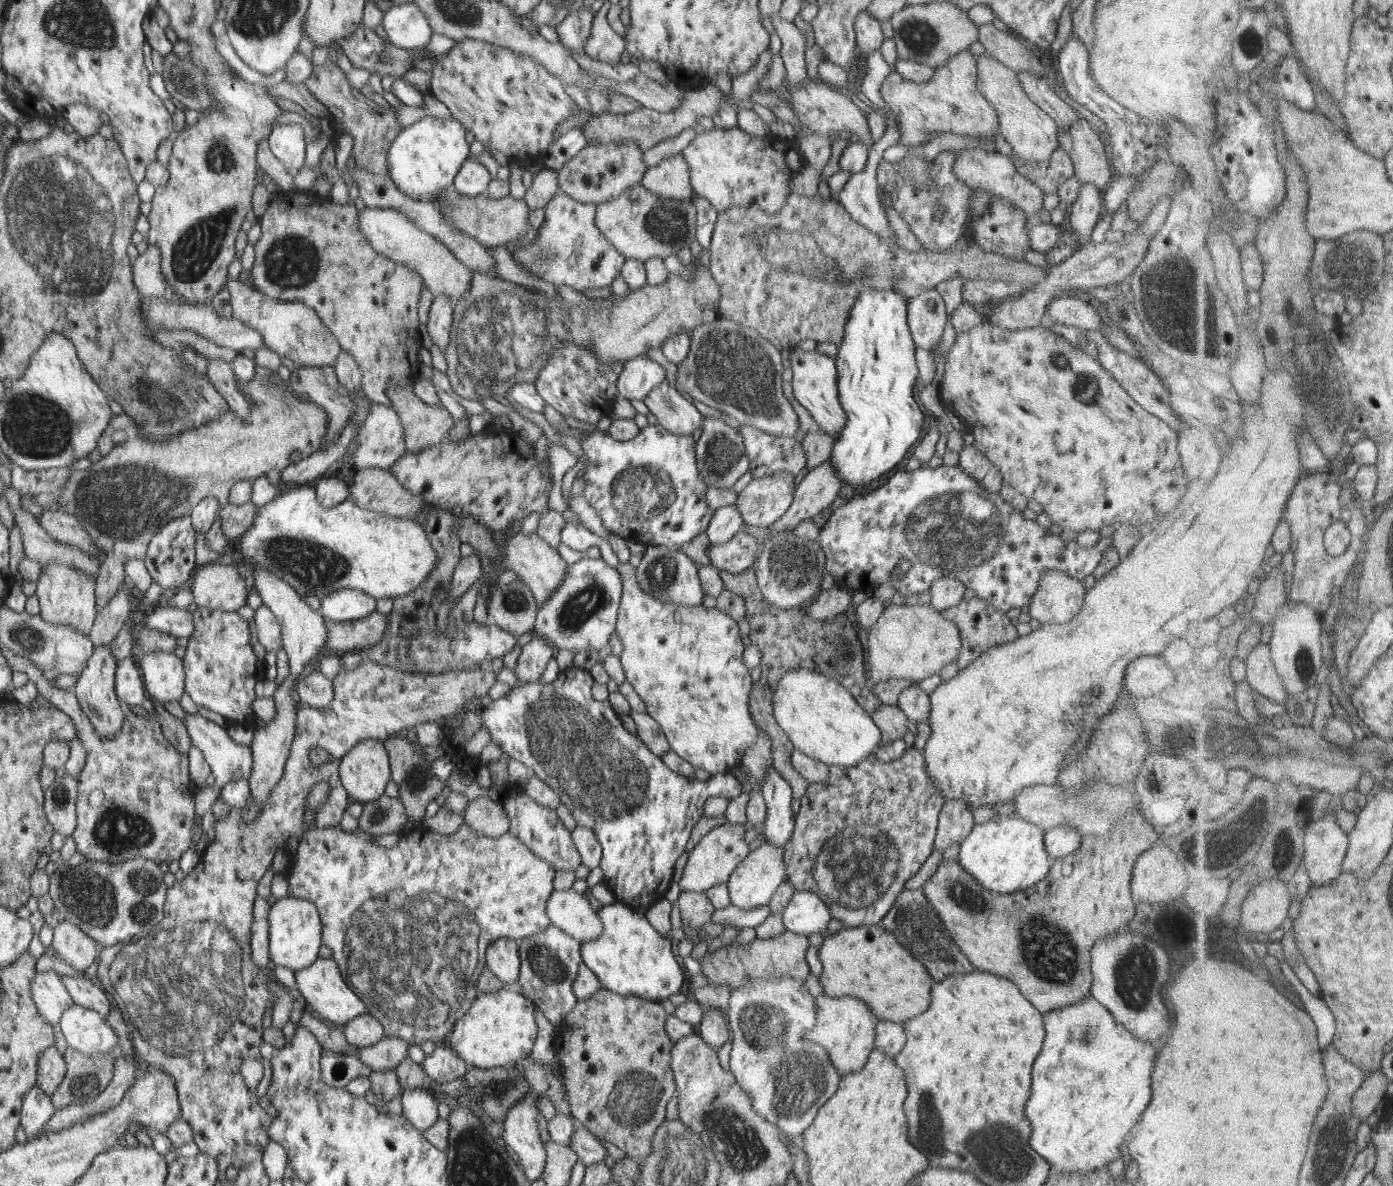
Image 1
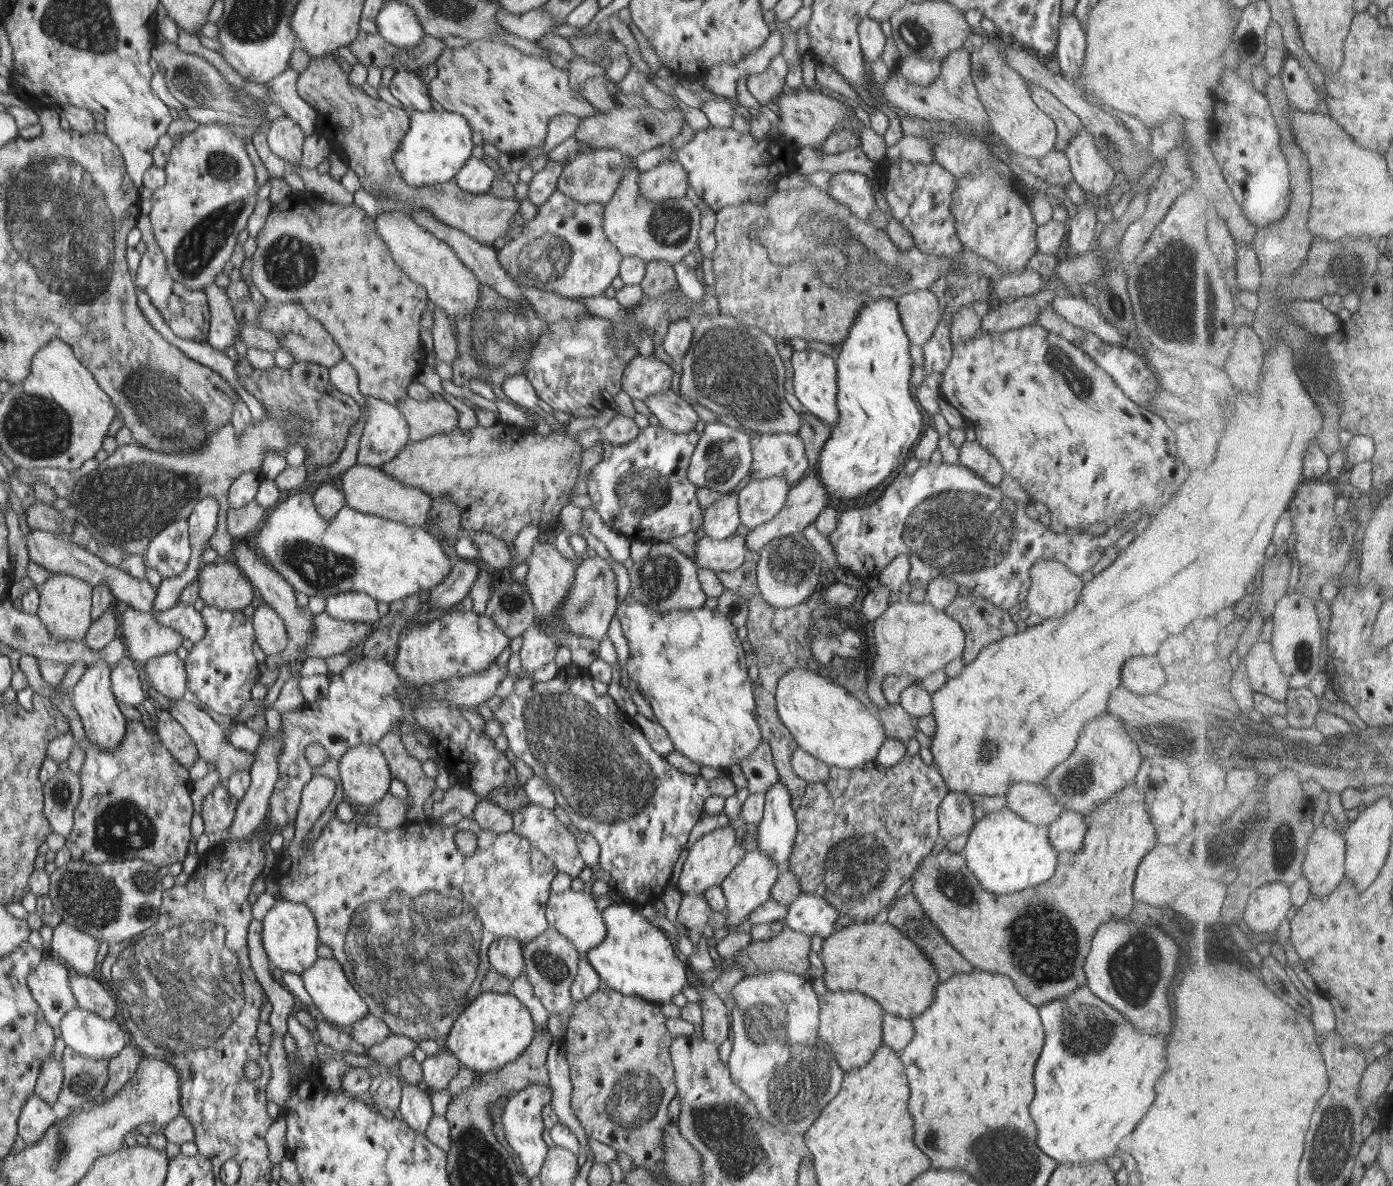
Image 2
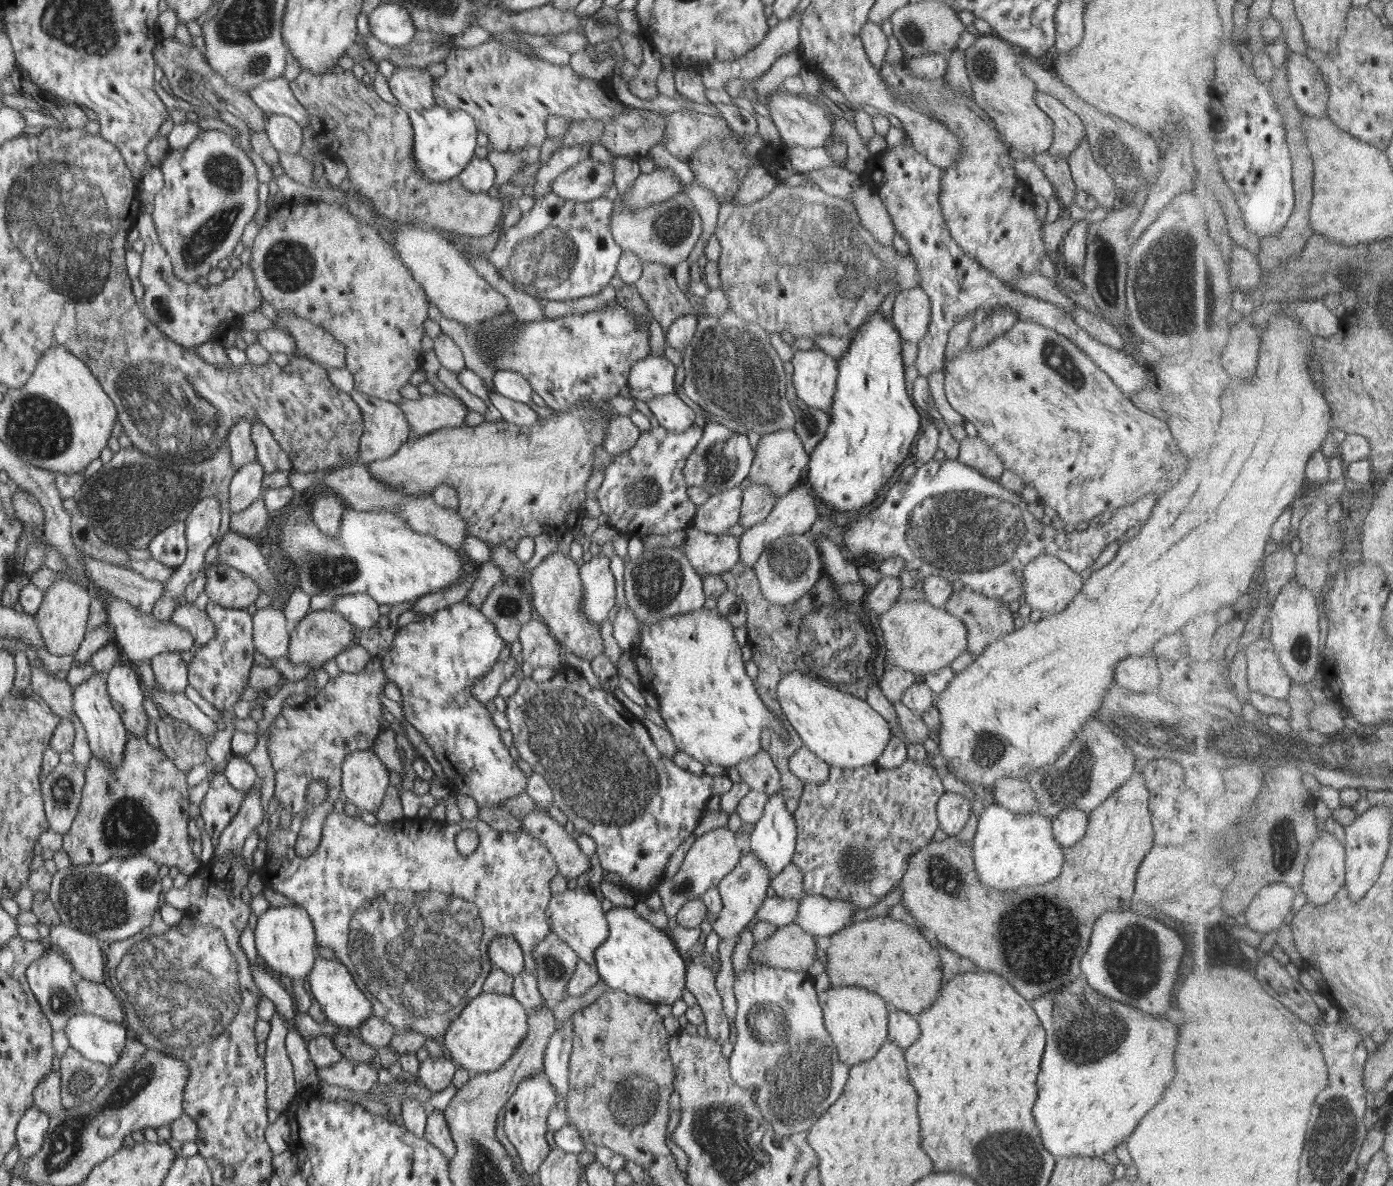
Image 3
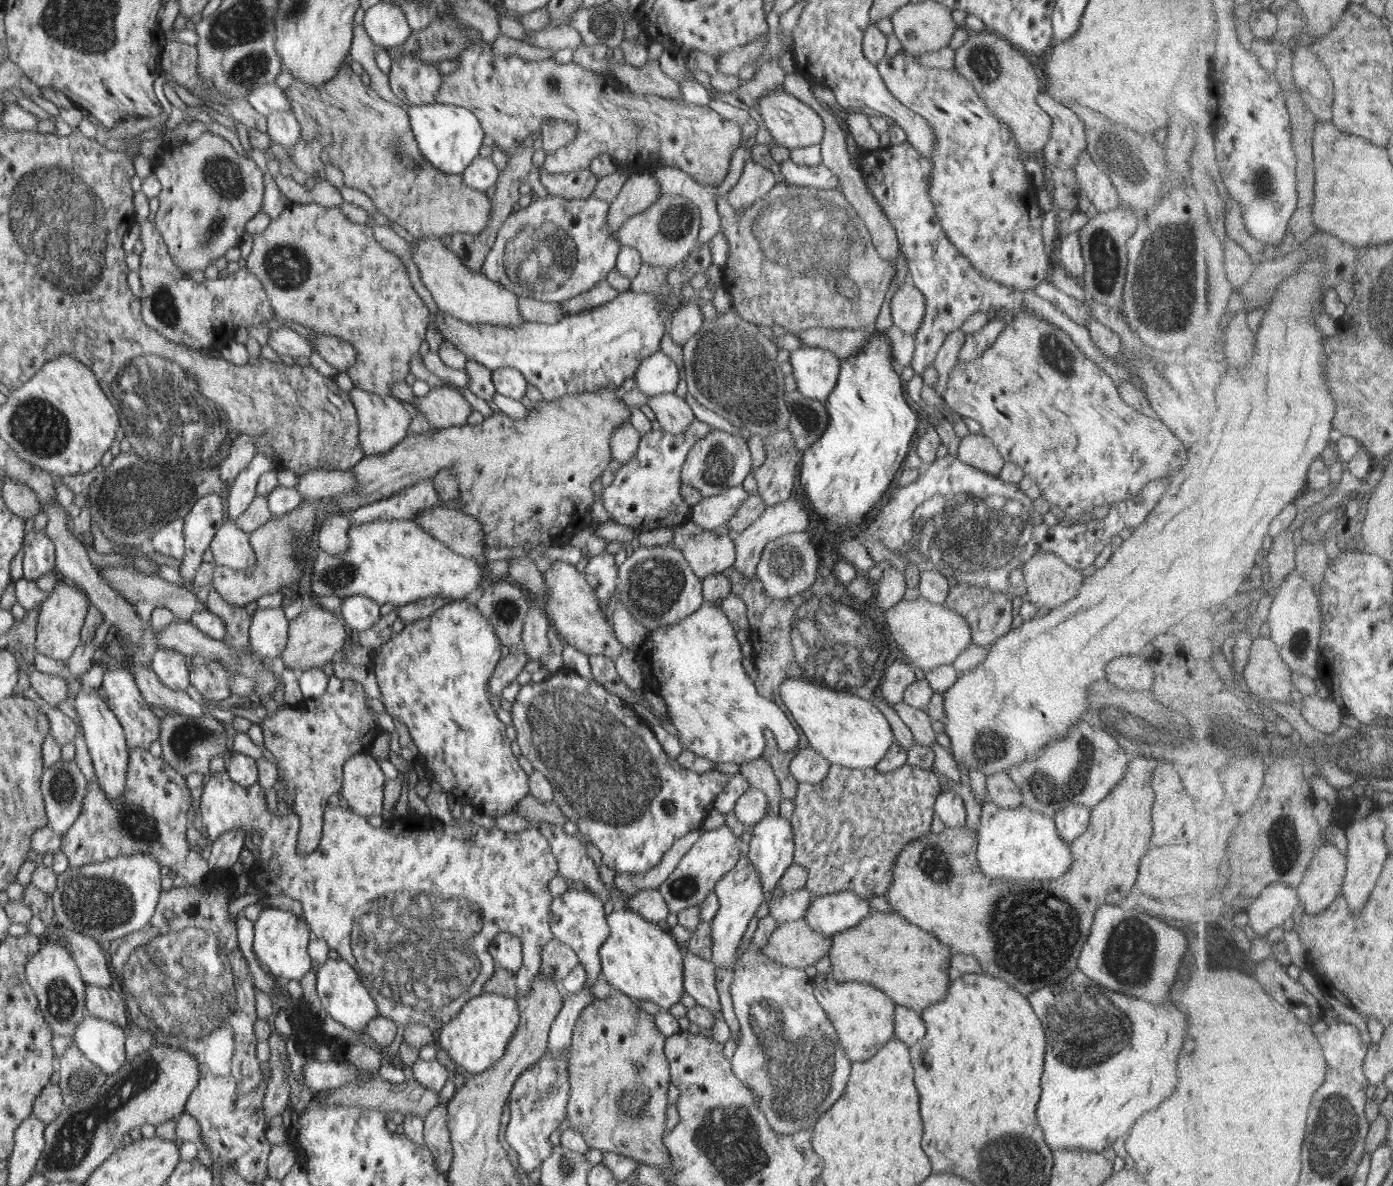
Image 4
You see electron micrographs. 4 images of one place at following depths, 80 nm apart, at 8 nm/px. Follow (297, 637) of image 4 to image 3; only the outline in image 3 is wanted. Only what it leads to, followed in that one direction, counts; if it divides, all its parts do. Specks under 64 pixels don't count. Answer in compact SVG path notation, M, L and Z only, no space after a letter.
M324 608L319 611L309 611L295 625L285 655L295 666L303 663L308 664L310 668L312 668L312 665L319 667L331 658L335 658L335 654L339 655L341 650L352 646L351 634L355 632L355 627L355 625L351 626L351 623L335 622L335 616L331 614L331 610Z

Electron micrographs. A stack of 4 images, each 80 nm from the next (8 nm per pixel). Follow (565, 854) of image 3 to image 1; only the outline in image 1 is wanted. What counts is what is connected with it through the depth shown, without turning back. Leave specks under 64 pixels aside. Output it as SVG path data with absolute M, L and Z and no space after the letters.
M523 789L508 792L508 799L502 803L509 820L508 833L515 836L531 853L548 862L554 870L574 871L580 864L580 857L570 838L570 832L556 816L556 812L536 804Z

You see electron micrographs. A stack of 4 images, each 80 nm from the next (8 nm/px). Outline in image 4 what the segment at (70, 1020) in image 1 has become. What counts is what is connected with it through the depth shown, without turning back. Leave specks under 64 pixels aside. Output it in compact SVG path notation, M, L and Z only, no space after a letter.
M86 1013L73 1029L72 1042L86 1061L105 1075L116 1073L125 1061L124 1037L128 1030Z

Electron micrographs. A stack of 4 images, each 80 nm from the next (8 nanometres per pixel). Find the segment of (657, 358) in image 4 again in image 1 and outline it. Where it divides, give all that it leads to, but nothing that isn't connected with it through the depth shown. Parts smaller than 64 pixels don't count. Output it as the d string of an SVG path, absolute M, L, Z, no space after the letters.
M646 356L636 357L623 363L618 375L616 394L627 400L642 400L645 395L665 381L665 370Z

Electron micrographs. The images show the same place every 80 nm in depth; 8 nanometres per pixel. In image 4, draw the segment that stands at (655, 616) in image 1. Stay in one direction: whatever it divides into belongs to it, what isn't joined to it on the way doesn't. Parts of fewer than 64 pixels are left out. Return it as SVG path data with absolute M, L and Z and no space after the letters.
M702 601L701 606L695 612L689 613L689 616L682 618L679 622L673 623L668 627L651 631L647 634L645 641L638 651L638 657L643 662L645 668L645 679L649 680L651 686L657 688L657 694L663 698L665 706L667 706L666 718L673 724L673 728L677 730L677 740L680 742L683 750L692 752L699 758L706 758L711 762L734 762L735 764L743 763L744 761L751 761L757 757L762 756L764 749L764 733L771 732L773 737L778 740L777 745L780 751L791 751L797 744L797 732L793 729L793 725L783 715L783 711L771 700L763 698L756 693L754 682L745 675L743 667L741 667L741 651L739 650L739 643L735 639L735 632L731 627L731 623L727 617L721 612L720 607L715 607L712 602Z

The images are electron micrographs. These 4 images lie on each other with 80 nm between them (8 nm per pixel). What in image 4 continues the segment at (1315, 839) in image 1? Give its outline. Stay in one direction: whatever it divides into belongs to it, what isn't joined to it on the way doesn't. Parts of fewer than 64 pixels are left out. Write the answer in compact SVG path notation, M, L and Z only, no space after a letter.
M1328 835L1325 844L1315 852L1305 880L1296 889L1309 914L1321 914L1344 890L1348 873L1348 856L1335 846Z

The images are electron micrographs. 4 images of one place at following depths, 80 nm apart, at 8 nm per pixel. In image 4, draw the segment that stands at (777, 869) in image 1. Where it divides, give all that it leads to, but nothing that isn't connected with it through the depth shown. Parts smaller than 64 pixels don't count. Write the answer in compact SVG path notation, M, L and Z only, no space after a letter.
M744 852L736 860L735 866L717 880L713 891L718 900L718 910L709 922L712 955L708 960L714 964L715 971L723 969L731 972L732 966L735 964L734 952L737 944L739 944L751 917L755 915L759 904L764 900L764 892L756 868Z

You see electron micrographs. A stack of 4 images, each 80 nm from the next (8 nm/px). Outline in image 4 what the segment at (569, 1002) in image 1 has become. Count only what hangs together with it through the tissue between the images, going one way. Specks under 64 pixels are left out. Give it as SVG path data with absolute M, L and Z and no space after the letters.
M559 939L548 940L539 953L539 970L543 976L548 976L555 985L569 974L569 971L579 964L577 955Z

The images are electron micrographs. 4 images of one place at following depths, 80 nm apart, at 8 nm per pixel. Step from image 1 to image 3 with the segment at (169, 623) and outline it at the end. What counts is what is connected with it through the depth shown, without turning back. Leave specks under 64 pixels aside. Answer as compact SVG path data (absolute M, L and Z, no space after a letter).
M191 604L176 605L168 620L186 630L195 645L208 643L216 634L215 624L208 613Z

